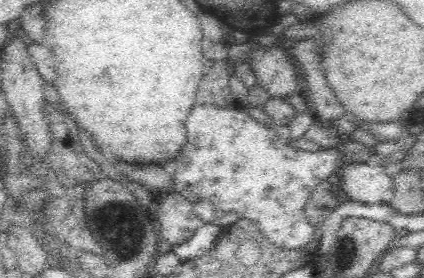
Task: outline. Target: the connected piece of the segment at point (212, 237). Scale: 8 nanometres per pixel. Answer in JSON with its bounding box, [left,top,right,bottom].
[169,224,223,261]

